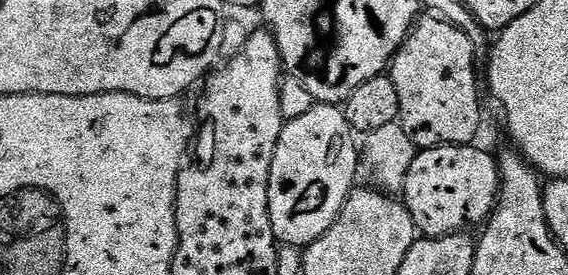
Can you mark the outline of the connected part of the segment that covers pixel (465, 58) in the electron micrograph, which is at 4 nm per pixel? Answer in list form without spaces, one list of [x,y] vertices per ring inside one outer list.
[[[438,17],[420,18],[415,26],[411,28],[411,32],[407,35],[407,39],[401,45],[401,49],[397,52],[394,59],[391,60],[389,74],[393,81],[393,86],[397,88],[397,97],[401,100],[401,109],[399,110],[399,124],[405,129],[405,133],[409,133],[409,141],[413,141],[413,145],[417,149],[426,149],[429,147],[461,147],[471,145],[476,142],[475,134],[479,131],[479,87],[481,91],[481,79],[475,76],[475,51],[477,44],[473,42],[461,29],[457,29],[457,25],[453,25],[449,21]]]

